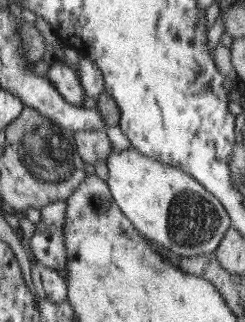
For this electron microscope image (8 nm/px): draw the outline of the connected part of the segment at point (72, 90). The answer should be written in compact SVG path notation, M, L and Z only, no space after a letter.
M54 63L48 71L47 79L56 86L56 89L73 106L84 105L86 92L84 92L84 88L80 84L75 67L67 63Z

